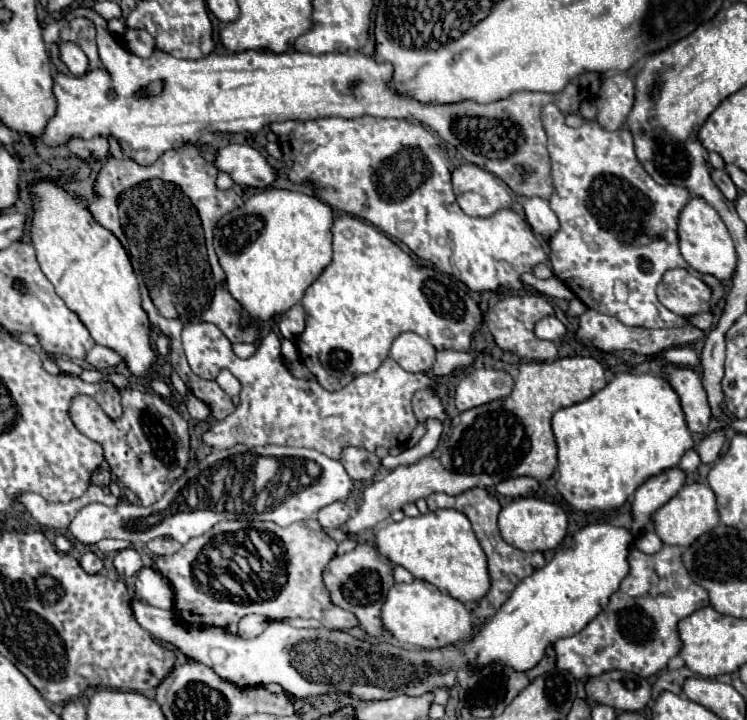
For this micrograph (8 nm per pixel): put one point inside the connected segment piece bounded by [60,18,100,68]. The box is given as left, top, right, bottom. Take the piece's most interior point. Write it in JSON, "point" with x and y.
{"point":[81,31]}

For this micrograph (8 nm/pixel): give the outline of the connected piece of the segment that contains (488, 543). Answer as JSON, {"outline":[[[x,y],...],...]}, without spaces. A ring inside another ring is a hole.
{"outline":[[[472,488],[472,490],[466,490],[466,492],[458,494],[458,496],[448,496],[448,494],[432,494],[432,496],[428,496],[428,508],[430,510],[442,508],[442,506],[464,512],[472,522],[472,530],[474,530],[474,534],[476,534],[476,538],[478,538],[478,542],[480,542],[486,558],[488,558],[488,572],[490,572],[490,582],[492,582],[488,594],[472,604],[472,614],[476,618],[492,618],[500,610],[500,606],[508,600],[508,596],[512,594],[516,584],[522,578],[530,576],[534,570],[542,568],[546,564],[546,560],[544,560],[544,556],[540,552],[526,554],[526,552],[520,552],[520,550],[512,548],[510,544],[506,544],[502,540],[500,530],[498,530],[498,514],[500,514],[502,506],[484,488]]]}

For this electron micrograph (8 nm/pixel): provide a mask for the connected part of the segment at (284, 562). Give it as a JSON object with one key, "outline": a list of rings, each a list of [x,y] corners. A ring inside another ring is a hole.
{"outline":[[[226,520],[226,522],[220,522],[220,524],[216,524],[216,526],[214,526],[214,528],[212,528],[212,530],[210,530],[210,532],[208,532],[208,534],[204,534],[204,536],[198,536],[198,538],[192,538],[192,540],[190,540],[190,542],[186,542],[186,544],[184,544],[184,546],[182,546],[182,548],[180,548],[180,550],[178,550],[178,552],[174,552],[174,554],[170,554],[170,556],[158,556],[158,558],[156,558],[156,570],[158,570],[158,572],[160,572],[160,574],[162,574],[162,576],[164,576],[164,578],[168,578],[168,582],[170,582],[170,586],[172,586],[172,590],[174,590],[174,612],[176,612],[176,616],[178,616],[178,618],[180,618],[180,620],[182,620],[182,622],[186,622],[186,624],[190,624],[190,626],[216,626],[216,628],[222,628],[222,630],[226,630],[226,632],[232,632],[232,634],[236,634],[236,632],[238,632],[238,622],[240,622],[240,620],[242,620],[242,618],[244,618],[244,616],[248,616],[248,614],[260,614],[260,616],[266,616],[266,618],[270,618],[270,620],[284,620],[284,618],[316,618],[316,620],[320,620],[320,622],[322,622],[322,624],[324,624],[324,626],[326,626],[326,628],[328,628],[328,630],[348,630],[348,628],[354,628],[354,626],[358,626],[358,620],[356,620],[356,616],[354,616],[354,614],[352,614],[352,612],[348,612],[348,610],[342,610],[342,608],[338,608],[338,606],[334,606],[334,604],[332,604],[332,602],[330,602],[330,598],[328,598],[328,592],[326,592],[326,590],[324,590],[324,584],[322,584],[322,570],[324,570],[324,566],[326,566],[326,564],[328,564],[328,562],[330,562],[330,558],[332,558],[332,556],[334,556],[334,552],[336,552],[336,542],[334,542],[334,540],[332,540],[332,538],[330,538],[330,536],[328,536],[328,534],[326,534],[326,532],[324,532],[324,530],[322,530],[322,526],[320,526],[320,524],[318,524],[318,522],[316,522],[316,520],[302,520],[302,522],[296,522],[296,524],[292,524],[292,526],[286,526],[286,528],[282,528],[282,526],[278,526],[278,524],[272,524],[272,522],[264,522],[264,542],[262,542],[262,538],[260,538],[260,534],[258,534],[258,532],[256,532],[256,530],[250,530],[250,524],[252,524],[252,522],[246,522],[246,520],[234,520],[234,522],[228,522],[228,520]],[[216,528],[218,528],[218,534],[216,534],[216,536],[214,536],[214,540],[212,540],[212,532],[214,532],[214,530],[216,530]],[[208,544],[210,544],[210,546],[212,546],[212,548],[220,548],[220,550],[232,550],[232,554],[230,554],[230,556],[244,556],[244,558],[246,558],[246,560],[248,560],[248,564],[252,564],[252,562],[258,562],[258,560],[260,560],[260,568],[254,568],[254,570],[250,570],[250,574],[244,574],[244,572],[240,572],[240,574],[236,574],[236,572],[234,572],[234,570],[230,570],[230,568],[220,568],[220,566],[214,566],[214,564],[212,564],[212,560],[210,560],[210,558],[208,558],[208,556],[206,556],[206,554],[204,554],[204,548],[206,548],[206,546],[208,546]],[[266,544],[268,544],[268,548],[274,548],[274,554],[270,554],[270,552],[268,552],[268,554],[266,554],[266,548],[264,548],[264,546],[266,546]]]}

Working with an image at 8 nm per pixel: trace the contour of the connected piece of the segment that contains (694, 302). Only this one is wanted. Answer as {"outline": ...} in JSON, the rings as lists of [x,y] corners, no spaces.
{"outline":[[[684,268],[668,270],[657,287],[659,302],[682,316],[710,310],[710,296],[712,288]]]}

